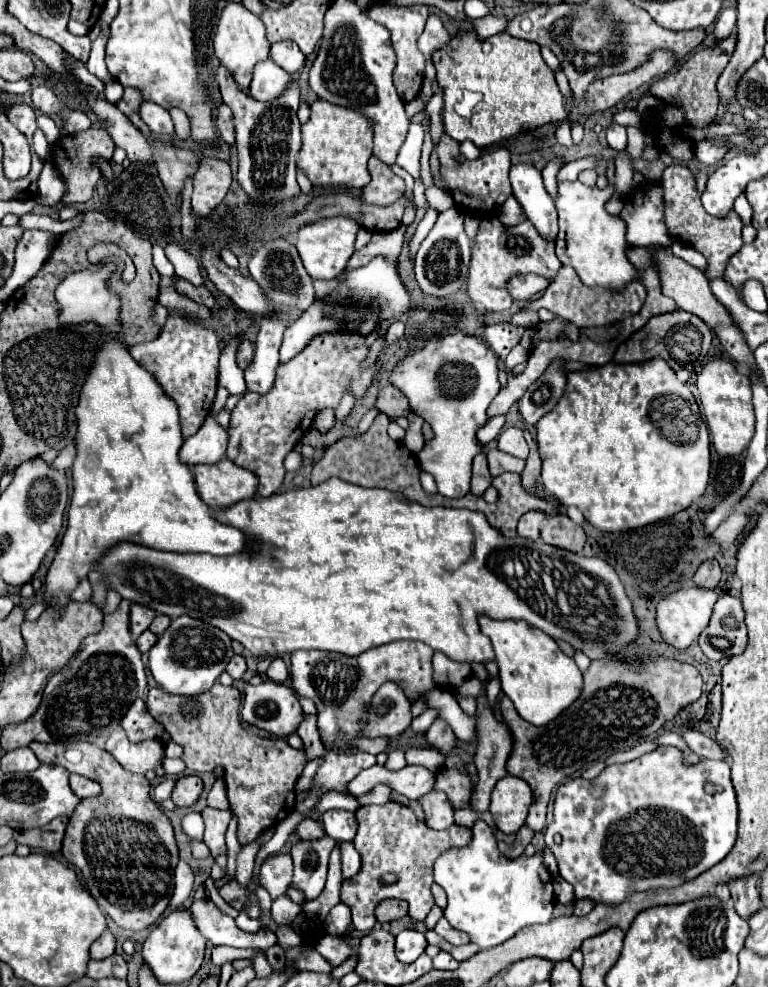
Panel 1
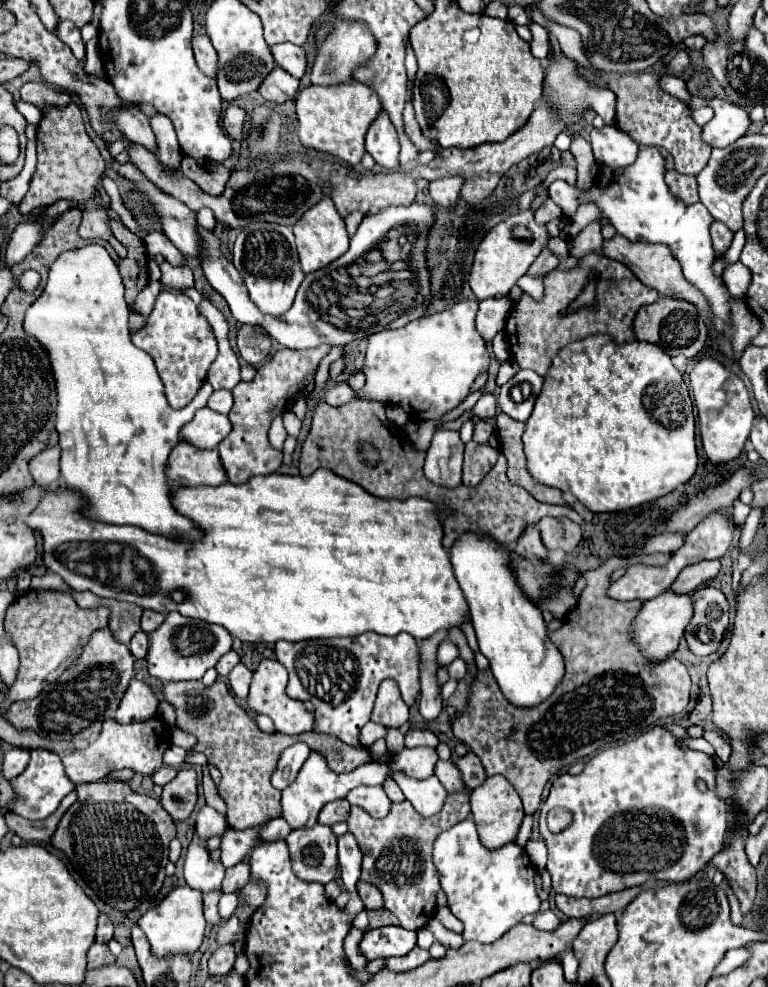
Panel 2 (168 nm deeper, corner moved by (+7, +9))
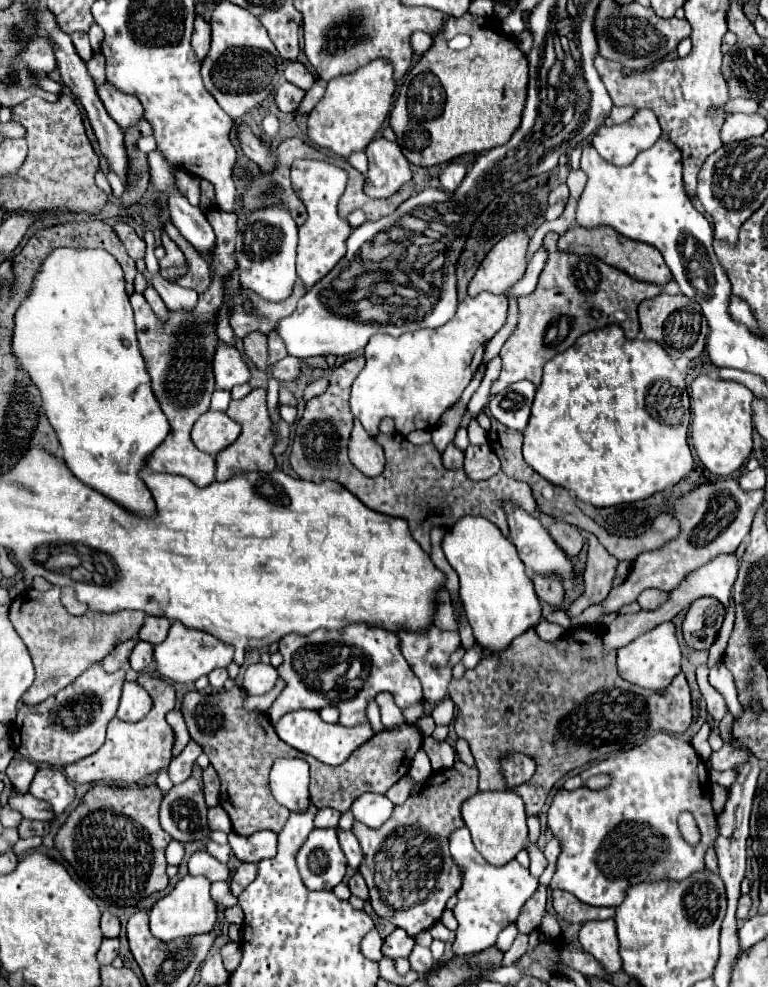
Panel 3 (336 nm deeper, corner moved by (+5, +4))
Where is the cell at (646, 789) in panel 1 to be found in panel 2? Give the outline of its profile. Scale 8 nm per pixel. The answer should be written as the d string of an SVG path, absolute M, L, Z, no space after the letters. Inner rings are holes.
M657 725L653 727L651 731L643 733L641 737L625 743L625 745L617 745L617 747L611 747L611 749L605 749L601 753L597 753L587 765L585 769L579 773L579 775L569 775L569 773L563 773L559 775L553 785L551 785L551 791L549 791L549 797L545 799L545 803L541 805L541 817L539 817L539 831L541 831L541 837L543 841L547 843L549 847L549 861L547 861L547 871L551 875L551 881L553 881L553 891L555 893L563 893L563 895L569 895L569 897L587 897L587 899L595 899L595 897L603 897L603 895L609 895L609 893L617 893L617 891L623 891L623 889L629 889L629 887L637 887L637 885L643 885L647 881L669 881L669 883L681 883L681 881L687 881L691 879L697 871L701 871L721 849L723 849L723 841L727 837L727 805L715 795L715 761L701 753L701 751L693 751L693 749L685 749L685 747L679 747L679 741L677 737ZM697 779L705 781L707 783L707 791L701 793L697 789ZM553 807L565 807L573 813L573 823L569 829L561 831L561 833L551 833L547 829L547 813L553 809Z

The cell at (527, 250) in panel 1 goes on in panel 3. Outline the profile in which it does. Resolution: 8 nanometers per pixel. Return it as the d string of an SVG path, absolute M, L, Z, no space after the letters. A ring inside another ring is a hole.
M523 230L511 232L501 238L485 256L473 280L469 282L469 296L475 298L481 292L505 294L505 290L525 274L527 246L529 236Z

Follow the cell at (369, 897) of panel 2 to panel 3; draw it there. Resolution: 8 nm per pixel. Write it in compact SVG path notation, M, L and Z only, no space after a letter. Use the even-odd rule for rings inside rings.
M355 872L353 874L353 878L349 880L349 890L351 890L351 894L353 896L359 896L359 898L363 898L365 902L369 900L369 894L367 894L367 884L365 884L365 880L363 880L363 876L359 874L359 872Z

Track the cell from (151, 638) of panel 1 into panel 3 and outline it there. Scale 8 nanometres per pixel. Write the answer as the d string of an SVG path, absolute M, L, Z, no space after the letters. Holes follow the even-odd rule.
M139 640L133 648L133 652L131 652L131 658L129 658L131 668L137 670L137 672L143 672L145 668L151 666L151 662L153 662L153 646Z

